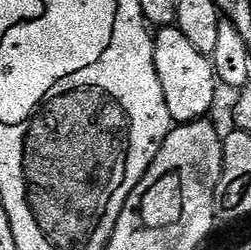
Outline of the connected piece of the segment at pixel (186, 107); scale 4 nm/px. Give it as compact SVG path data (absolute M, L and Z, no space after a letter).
M177 25L163 27L153 36L154 40L154 64L156 73L160 77L160 89L164 89L164 101L168 101L168 113L175 124L195 123L197 119L205 119L214 107L214 98L220 92L220 84L214 74L214 64L211 56L200 53L200 49L192 46L192 41L180 33Z

